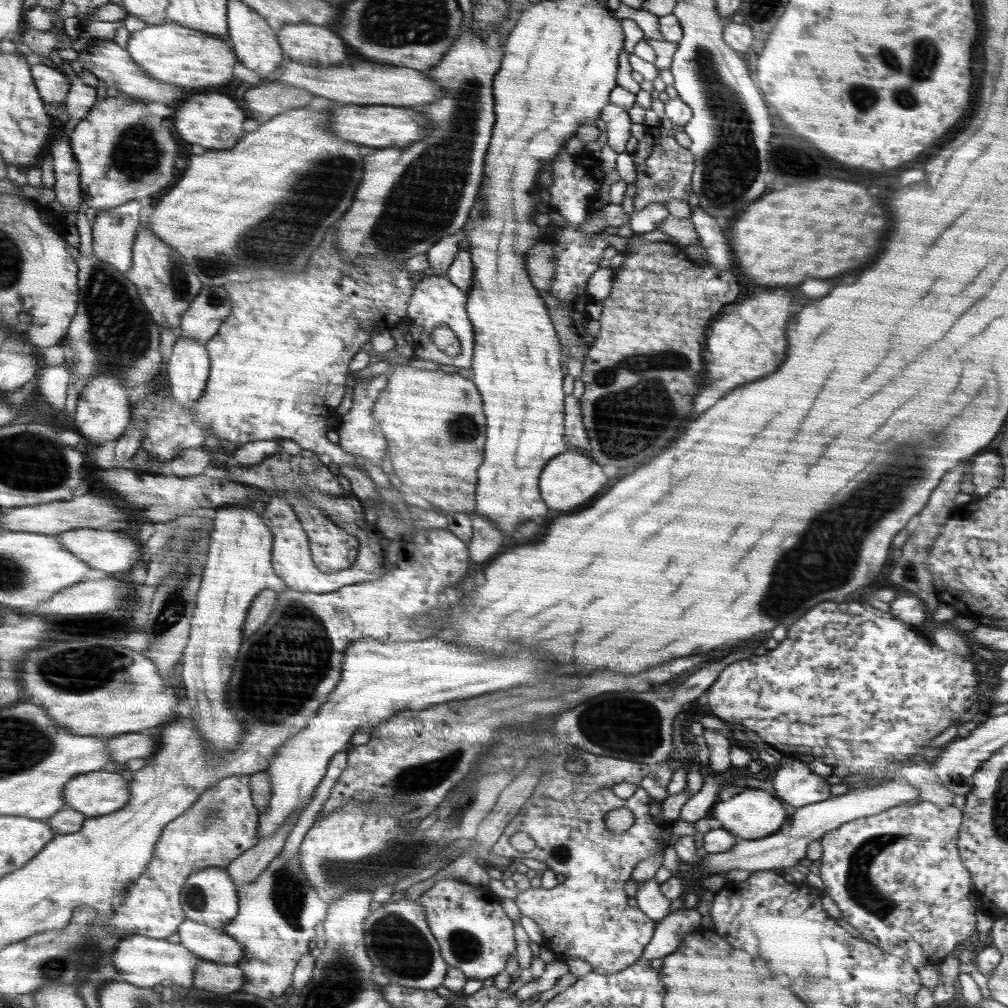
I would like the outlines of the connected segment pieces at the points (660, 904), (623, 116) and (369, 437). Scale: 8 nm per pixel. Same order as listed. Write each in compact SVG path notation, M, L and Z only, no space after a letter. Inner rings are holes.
M654 879L639 882L635 895L638 909L656 922L661 921L669 914L670 904L672 903L672 900L662 894L659 885Z
M609 103L601 112L601 119L607 130L607 145L617 153L627 152L626 144L631 136L632 126L628 111Z
M387 374L375 376L372 380L367 380L367 382L356 382L353 390L352 407L347 414L339 417L337 427L339 434L338 446L340 446L340 448L378 466L380 466L384 454L386 454L388 442L383 430L376 422L376 418L373 417L373 409L381 393L387 388L387 385Z

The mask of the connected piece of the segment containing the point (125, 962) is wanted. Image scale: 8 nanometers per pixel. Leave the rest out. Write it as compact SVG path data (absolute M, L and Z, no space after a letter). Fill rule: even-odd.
M140 934L128 935L119 941L111 961L116 967L118 979L133 985L150 988L162 982L173 980L184 987L191 987L194 981L195 966L203 959L180 943L168 942L164 938L148 938Z

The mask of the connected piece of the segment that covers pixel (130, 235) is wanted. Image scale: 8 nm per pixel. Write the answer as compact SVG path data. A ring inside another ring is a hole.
M139 200L98 211L91 226L93 254L126 274L134 261L135 238L140 225Z

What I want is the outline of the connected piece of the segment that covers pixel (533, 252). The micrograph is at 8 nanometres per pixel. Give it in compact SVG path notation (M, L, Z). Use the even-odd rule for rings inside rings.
M539 242L533 246L524 255L530 282L536 289L548 291L552 280L556 274L556 260L554 257L554 242L542 243Z

